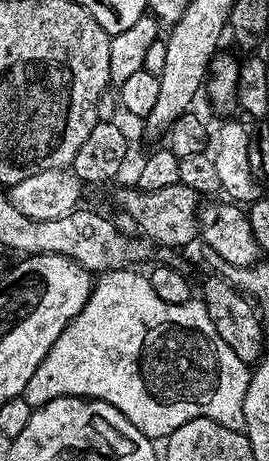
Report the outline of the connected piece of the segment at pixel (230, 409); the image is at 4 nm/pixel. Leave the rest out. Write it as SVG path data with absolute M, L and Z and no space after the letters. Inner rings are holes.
M132 267L109 269L101 272L95 278L92 295L82 307L80 314L64 328L62 335L54 343L54 347L50 347L46 359L42 359L38 371L34 371L34 375L30 375L30 383L26 383L22 394L26 403L35 407L50 403L59 397L87 397L89 401L105 401L118 411L122 411L122 415L126 415L126 419L130 419L130 423L134 423L134 427L138 427L138 431L142 431L142 435L153 439L167 439L178 427L182 427L182 423L190 423L190 419L199 417L214 419L218 423L222 423L222 427L243 430L244 400L250 376L249 366L244 365L242 359L238 359L238 355L234 355L234 351L230 351L230 347L226 347L226 342L222 340L222 335L218 335L218 327L214 327L210 311L206 311L203 300L193 299L186 303L170 303L169 305L162 303L162 299L158 299L158 295L154 295L154 287L150 287L147 276L143 272L135 273L136 271Z

